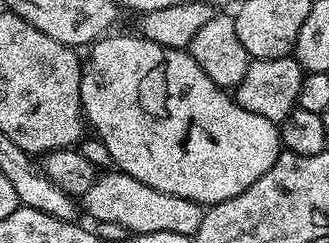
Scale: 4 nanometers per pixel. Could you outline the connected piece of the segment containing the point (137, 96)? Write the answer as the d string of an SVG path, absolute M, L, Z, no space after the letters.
M110 34L101 37L96 44L88 49L89 57L84 57L81 65L81 110L86 121L93 123L93 128L97 131L97 136L101 139L101 144L105 147L105 152L114 160L116 167L120 171L127 173L131 178L139 182L144 182L146 186L151 186L151 190L159 190L163 194L175 194L179 198L187 198L191 202L202 206L212 206L223 202L227 198L235 198L235 194L243 194L251 182L259 182L271 166L275 166L277 155L283 150L281 147L281 133L278 125L273 124L267 118L259 118L259 114L251 114L251 110L243 110L236 99L226 89L220 88L195 62L195 58L190 56L188 51L179 48L164 48L159 46L159 42L151 42L144 34L137 36L117 36Z

